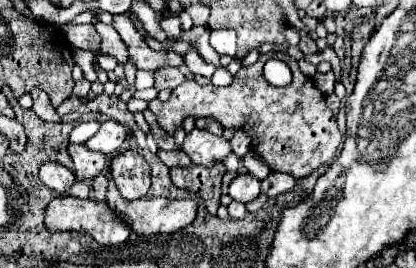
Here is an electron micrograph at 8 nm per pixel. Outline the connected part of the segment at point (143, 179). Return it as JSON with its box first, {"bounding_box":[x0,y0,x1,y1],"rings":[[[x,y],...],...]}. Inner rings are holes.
{"bounding_box":[110,152,150,200],"rings":[[[122,152],[112,158],[110,174],[120,194],[128,200],[144,198],[150,190],[150,168],[140,152]]]}

